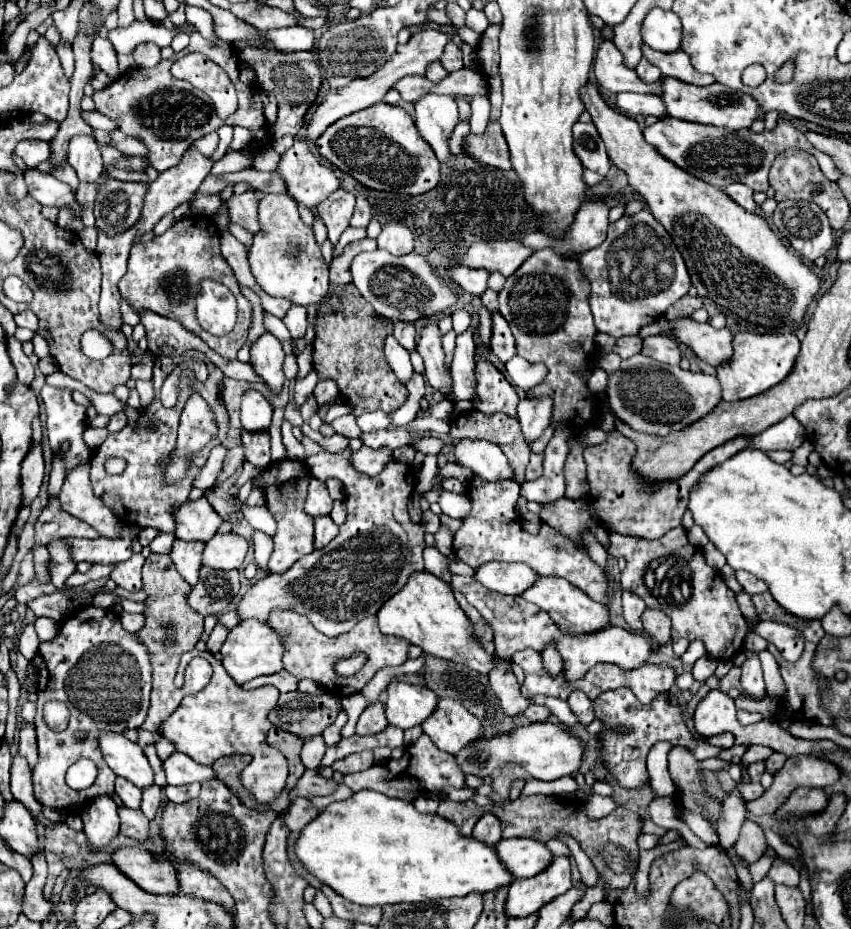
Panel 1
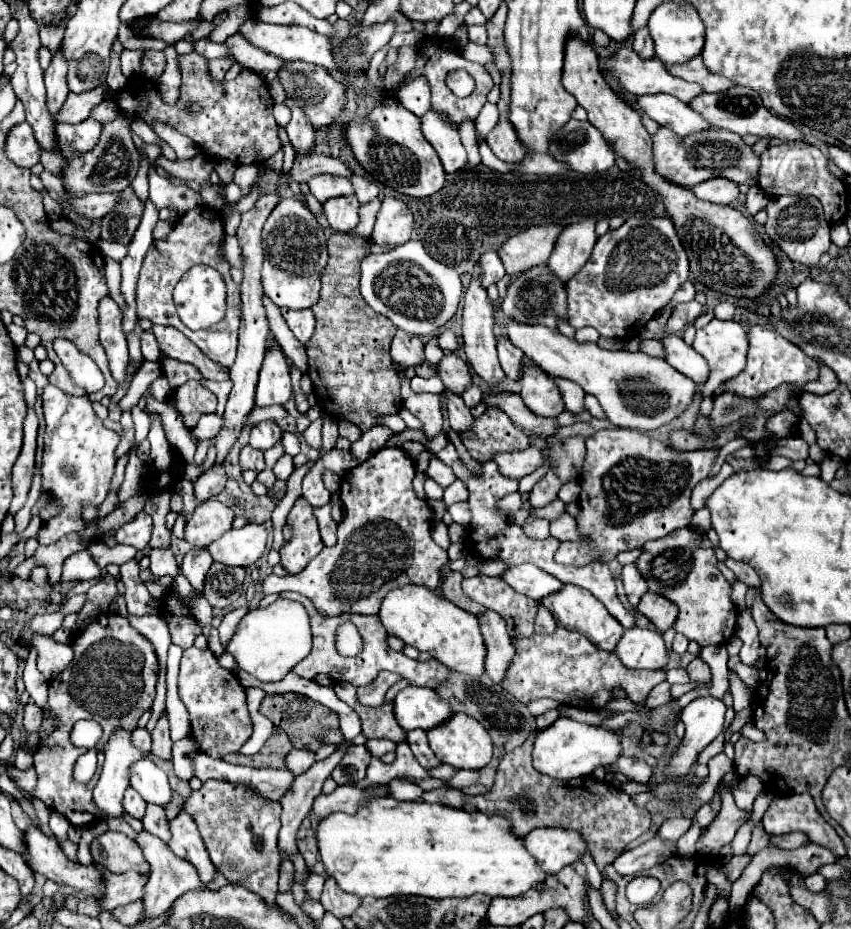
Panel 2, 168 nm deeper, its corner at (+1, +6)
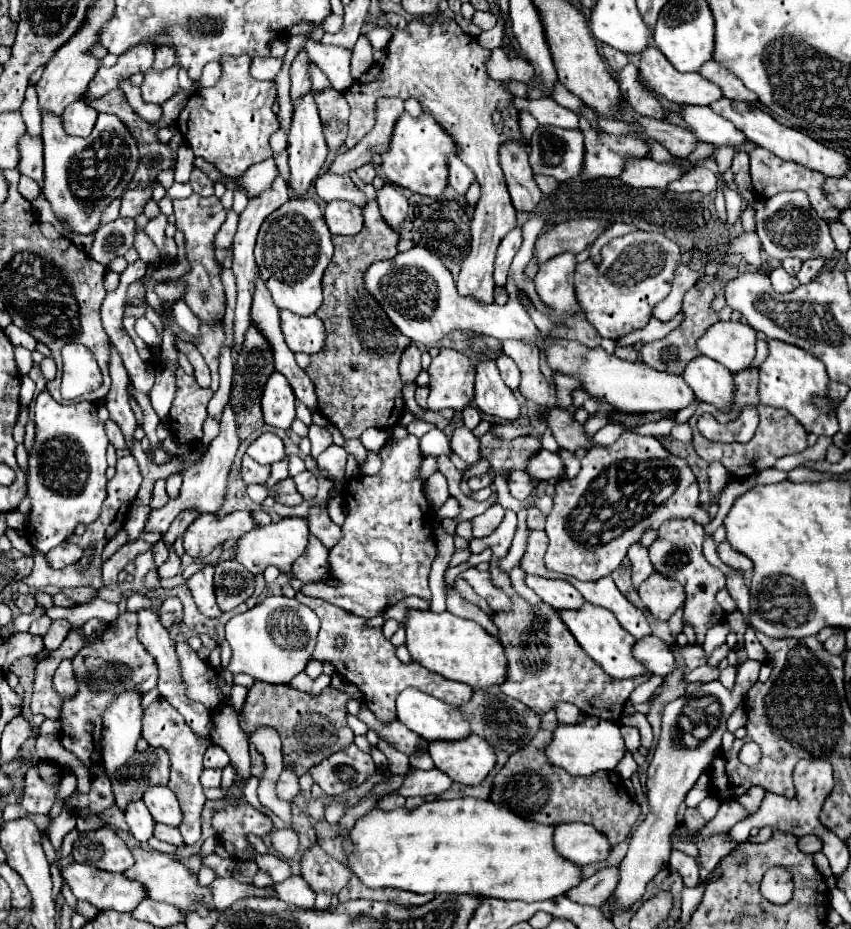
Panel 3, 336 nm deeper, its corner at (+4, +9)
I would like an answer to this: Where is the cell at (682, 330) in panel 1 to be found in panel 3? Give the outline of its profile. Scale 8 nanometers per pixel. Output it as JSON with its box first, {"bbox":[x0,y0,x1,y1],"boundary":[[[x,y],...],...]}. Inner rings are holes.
{"bbox":[696,320,756,374],"boundary":[[[718,320],[698,338],[696,348],[734,374],[752,362],[756,354],[756,332],[744,322]]]}

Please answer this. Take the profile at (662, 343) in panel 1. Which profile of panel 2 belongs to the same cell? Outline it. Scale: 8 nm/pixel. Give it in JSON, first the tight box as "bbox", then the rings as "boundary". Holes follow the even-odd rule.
{"bbox":[663,335,709,385],"boundary":[[[667,335],[663,339],[665,349],[667,349],[667,363],[693,379],[697,385],[705,383],[709,377],[709,365],[707,361],[693,349],[689,347],[681,337],[677,335]]]}

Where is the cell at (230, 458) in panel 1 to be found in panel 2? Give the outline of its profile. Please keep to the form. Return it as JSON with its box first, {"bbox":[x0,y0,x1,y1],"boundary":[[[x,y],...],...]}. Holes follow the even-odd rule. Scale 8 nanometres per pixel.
{"bbox":[193,465,227,505],"boundary":[[[213,465],[211,469],[207,469],[207,471],[193,483],[193,487],[195,487],[195,505],[201,505],[201,503],[205,503],[207,499],[217,497],[217,495],[223,491],[225,481],[227,481],[227,477],[225,477],[225,469],[223,469],[223,467]]]}

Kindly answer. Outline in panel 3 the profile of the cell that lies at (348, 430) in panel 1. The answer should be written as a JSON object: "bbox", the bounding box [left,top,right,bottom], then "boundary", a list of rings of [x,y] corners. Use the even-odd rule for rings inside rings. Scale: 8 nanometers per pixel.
{"bbox":[344,438,366,464],"boundary":[[[358,438],[344,440],[344,450],[346,450],[348,454],[354,454],[354,456],[356,456],[356,460],[358,460],[358,464],[362,464],[362,462],[364,462],[364,458],[366,458],[366,448],[362,446],[362,442],[360,442]]]}

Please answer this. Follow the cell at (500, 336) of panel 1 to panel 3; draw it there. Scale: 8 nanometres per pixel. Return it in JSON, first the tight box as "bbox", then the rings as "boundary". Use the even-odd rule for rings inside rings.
{"bbox":[496,352,520,390],"boundary":[[[498,352],[496,362],[498,362],[498,370],[500,370],[502,380],[506,382],[506,386],[510,386],[512,390],[516,390],[518,384],[520,384],[520,370],[518,370],[516,362],[510,356],[506,356],[504,352]]]}

